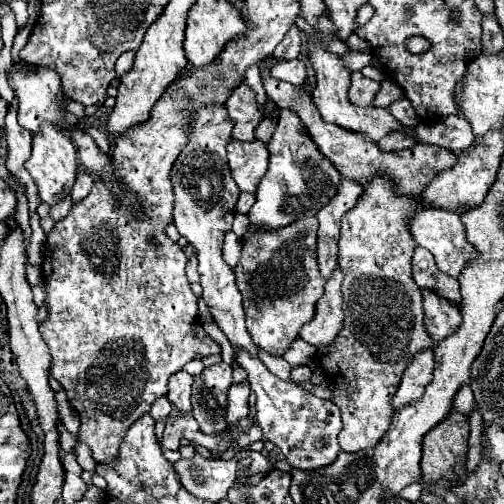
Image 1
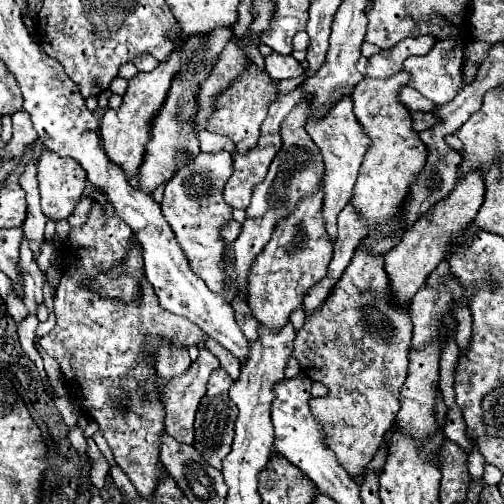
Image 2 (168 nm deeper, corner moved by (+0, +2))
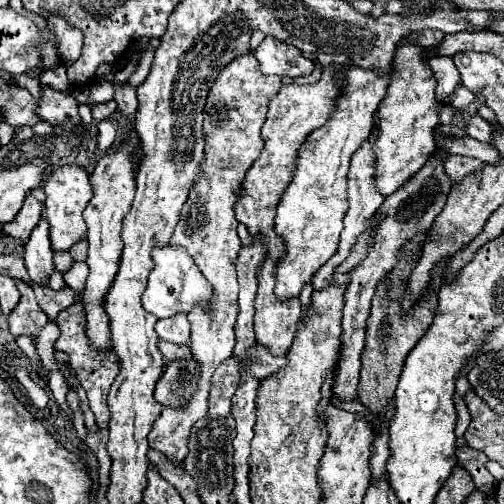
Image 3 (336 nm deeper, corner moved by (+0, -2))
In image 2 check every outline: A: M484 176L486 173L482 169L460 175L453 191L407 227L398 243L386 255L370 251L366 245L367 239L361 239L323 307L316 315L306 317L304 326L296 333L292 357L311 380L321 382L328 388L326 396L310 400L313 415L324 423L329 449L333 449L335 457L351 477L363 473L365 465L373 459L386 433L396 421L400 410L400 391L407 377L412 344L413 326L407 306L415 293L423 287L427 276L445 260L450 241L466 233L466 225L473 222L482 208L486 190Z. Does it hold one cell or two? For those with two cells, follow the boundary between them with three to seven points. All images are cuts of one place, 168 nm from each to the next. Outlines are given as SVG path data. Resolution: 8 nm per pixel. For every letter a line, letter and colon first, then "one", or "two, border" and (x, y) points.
A: two, border (384, 255), (384, 270), (394, 292), (393, 300), (406, 306)

